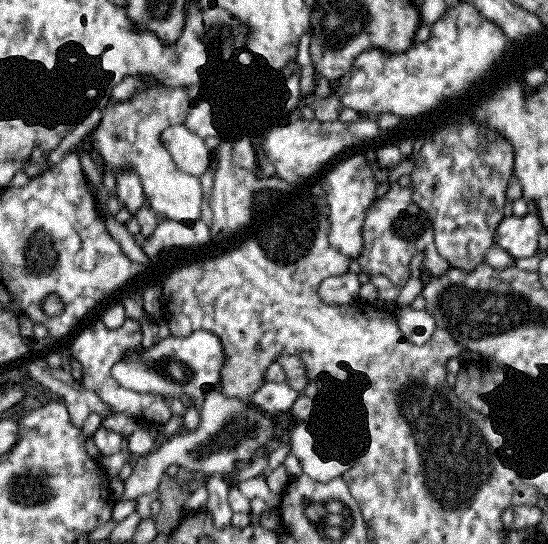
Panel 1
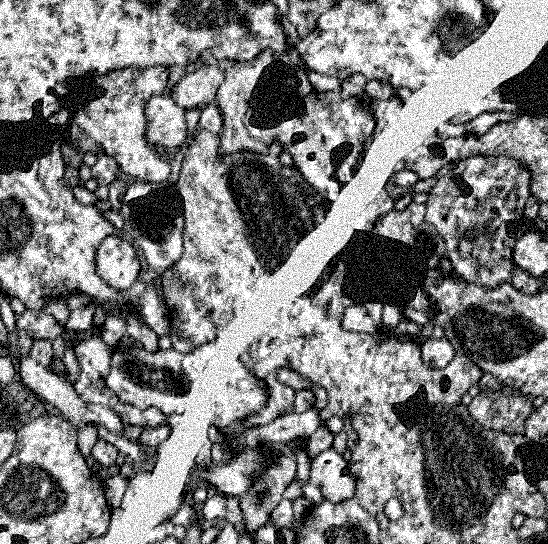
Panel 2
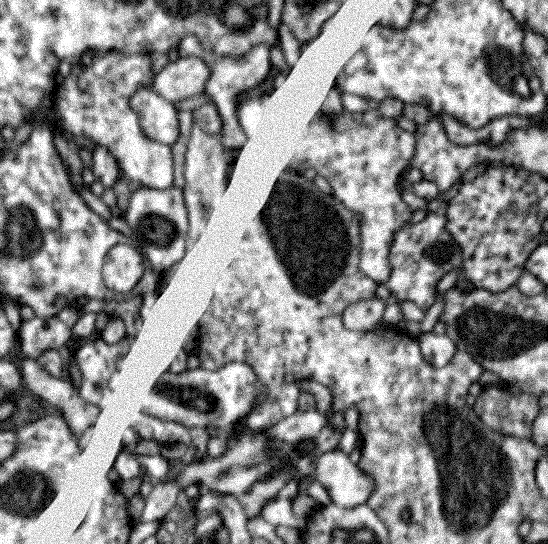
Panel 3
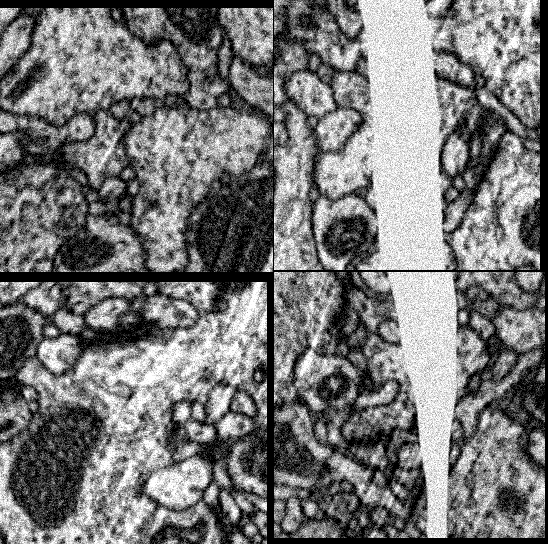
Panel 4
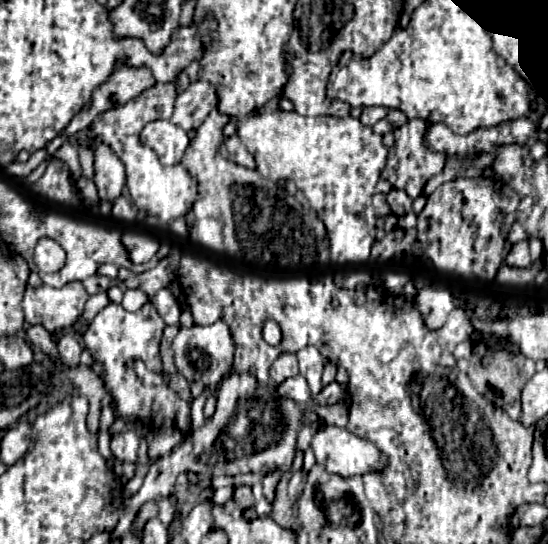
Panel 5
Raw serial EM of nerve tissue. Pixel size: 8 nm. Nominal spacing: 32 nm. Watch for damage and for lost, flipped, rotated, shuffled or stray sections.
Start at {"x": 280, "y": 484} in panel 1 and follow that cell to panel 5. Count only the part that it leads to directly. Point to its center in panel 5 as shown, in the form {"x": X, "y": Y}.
{"x": 282, "y": 510}

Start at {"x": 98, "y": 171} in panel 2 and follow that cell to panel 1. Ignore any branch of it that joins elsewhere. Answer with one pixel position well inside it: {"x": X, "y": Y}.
{"x": 130, "y": 191}

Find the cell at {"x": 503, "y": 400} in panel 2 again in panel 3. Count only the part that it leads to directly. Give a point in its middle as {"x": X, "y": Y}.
{"x": 511, "y": 415}

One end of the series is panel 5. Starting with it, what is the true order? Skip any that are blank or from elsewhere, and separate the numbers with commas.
5, 4, 1, 3, 2

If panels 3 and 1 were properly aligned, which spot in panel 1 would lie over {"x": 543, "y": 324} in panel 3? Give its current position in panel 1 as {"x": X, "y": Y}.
{"x": 519, "y": 301}

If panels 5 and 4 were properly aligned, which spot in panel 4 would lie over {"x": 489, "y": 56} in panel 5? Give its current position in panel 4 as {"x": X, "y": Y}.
{"x": 35, "y": 52}

